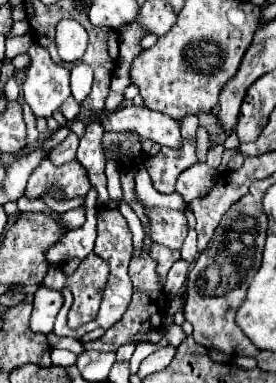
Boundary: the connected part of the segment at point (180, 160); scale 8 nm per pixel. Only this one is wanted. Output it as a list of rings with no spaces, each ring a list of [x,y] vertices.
[[[182,140],[182,142],[184,144],[180,150],[160,148],[160,152],[154,158],[150,158],[146,164],[150,180],[160,194],[172,194],[176,178],[186,168],[196,164],[196,144],[186,142],[186,140]]]

